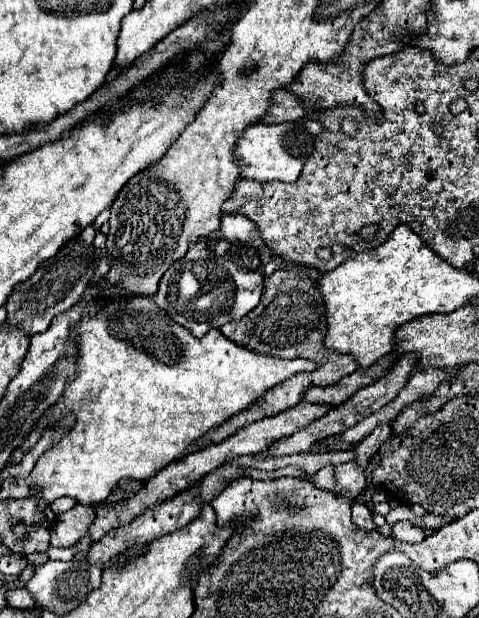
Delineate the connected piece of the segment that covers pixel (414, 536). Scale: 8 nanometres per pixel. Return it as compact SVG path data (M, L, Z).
M398 522L392 526L392 536L408 544L418 544L424 540L424 530L412 522Z

